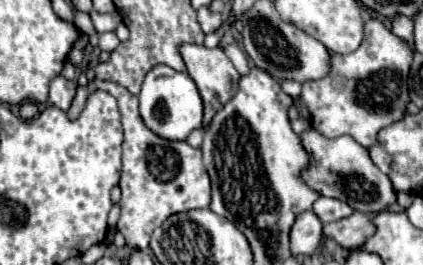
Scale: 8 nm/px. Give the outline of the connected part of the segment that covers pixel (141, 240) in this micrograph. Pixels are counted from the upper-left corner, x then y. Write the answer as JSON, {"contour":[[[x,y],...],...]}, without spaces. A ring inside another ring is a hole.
{"contour":[[[92,81],[86,89],[86,93],[90,95],[92,91],[102,89],[106,93],[110,93],[116,101],[118,101],[118,111],[120,111],[120,123],[124,129],[124,141],[122,141],[122,177],[120,177],[120,189],[122,189],[122,197],[120,197],[120,219],[118,219],[118,231],[126,237],[126,245],[130,249],[148,249],[150,243],[150,235],[156,227],[160,227],[170,215],[174,213],[182,213],[182,211],[190,211],[190,209],[206,209],[210,205],[210,181],[208,181],[208,173],[204,173],[204,165],[202,165],[202,153],[200,149],[190,147],[186,141],[164,141],[162,137],[156,137],[154,133],[148,133],[148,129],[144,129],[144,123],[140,121],[140,113],[138,113],[138,97],[128,93],[124,87],[112,83],[112,81]]]}

